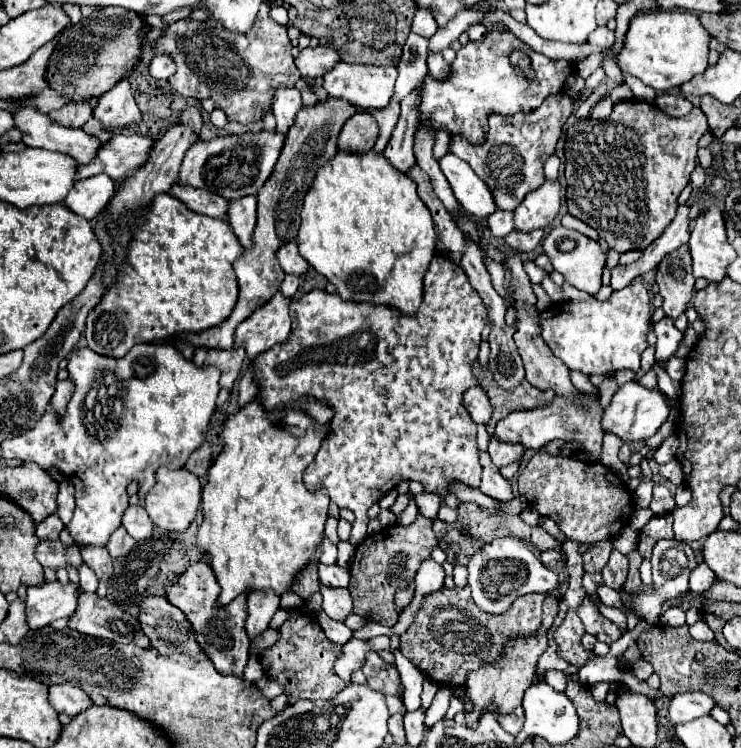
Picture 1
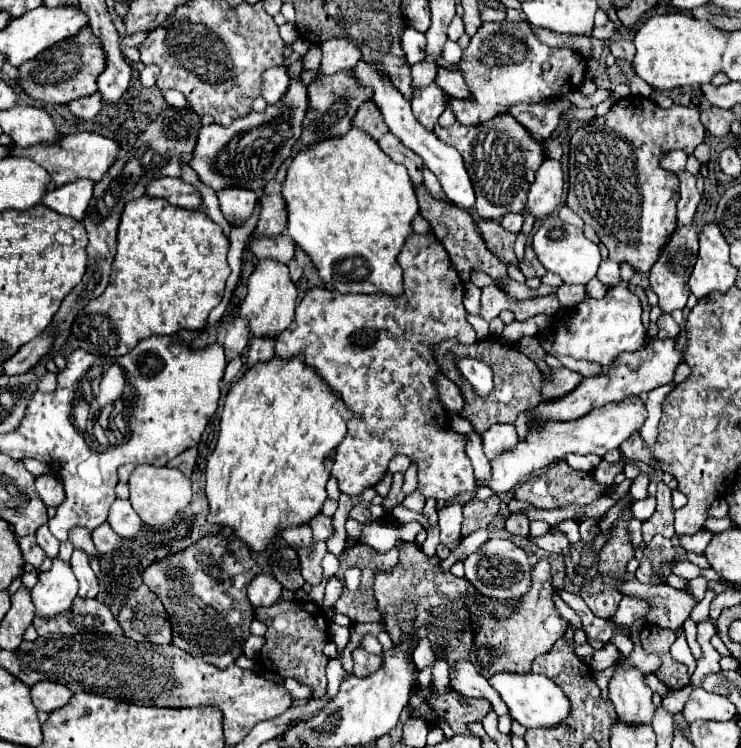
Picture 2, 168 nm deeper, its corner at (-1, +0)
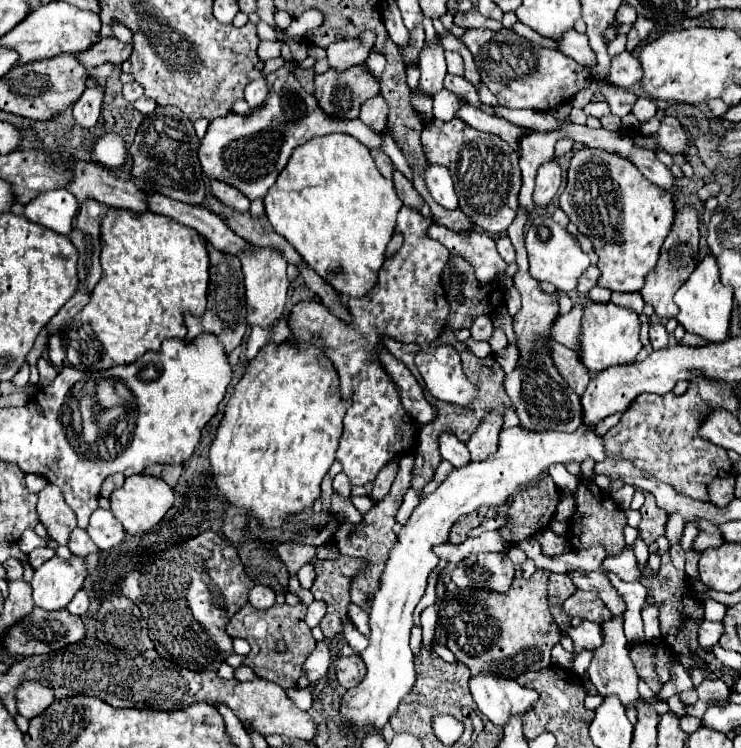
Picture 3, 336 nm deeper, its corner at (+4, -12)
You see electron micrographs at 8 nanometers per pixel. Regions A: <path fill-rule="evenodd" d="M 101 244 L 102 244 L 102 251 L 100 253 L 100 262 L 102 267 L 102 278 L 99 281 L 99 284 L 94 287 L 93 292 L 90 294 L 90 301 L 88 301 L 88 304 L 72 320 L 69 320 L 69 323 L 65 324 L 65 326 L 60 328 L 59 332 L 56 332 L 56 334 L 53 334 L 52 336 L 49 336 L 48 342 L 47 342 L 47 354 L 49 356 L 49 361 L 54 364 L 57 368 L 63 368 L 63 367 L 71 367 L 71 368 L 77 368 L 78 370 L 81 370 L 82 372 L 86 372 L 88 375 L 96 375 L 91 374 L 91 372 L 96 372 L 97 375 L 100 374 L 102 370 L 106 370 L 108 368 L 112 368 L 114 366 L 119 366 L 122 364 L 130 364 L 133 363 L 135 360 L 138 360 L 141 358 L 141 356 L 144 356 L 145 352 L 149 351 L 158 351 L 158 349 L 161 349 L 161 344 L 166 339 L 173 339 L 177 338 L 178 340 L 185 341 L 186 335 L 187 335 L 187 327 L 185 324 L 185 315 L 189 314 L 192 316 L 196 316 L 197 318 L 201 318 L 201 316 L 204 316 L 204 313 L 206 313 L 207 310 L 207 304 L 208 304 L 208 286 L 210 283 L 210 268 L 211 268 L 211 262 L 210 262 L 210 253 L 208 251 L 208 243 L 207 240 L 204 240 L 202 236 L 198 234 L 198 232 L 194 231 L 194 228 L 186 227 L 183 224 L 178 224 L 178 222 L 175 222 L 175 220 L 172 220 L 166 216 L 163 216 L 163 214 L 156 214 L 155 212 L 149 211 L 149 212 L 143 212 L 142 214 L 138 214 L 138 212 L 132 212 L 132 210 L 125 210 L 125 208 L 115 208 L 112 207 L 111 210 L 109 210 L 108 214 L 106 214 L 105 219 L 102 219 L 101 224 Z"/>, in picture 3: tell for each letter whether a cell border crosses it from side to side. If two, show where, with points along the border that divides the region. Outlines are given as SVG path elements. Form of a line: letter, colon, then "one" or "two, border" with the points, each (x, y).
A: one

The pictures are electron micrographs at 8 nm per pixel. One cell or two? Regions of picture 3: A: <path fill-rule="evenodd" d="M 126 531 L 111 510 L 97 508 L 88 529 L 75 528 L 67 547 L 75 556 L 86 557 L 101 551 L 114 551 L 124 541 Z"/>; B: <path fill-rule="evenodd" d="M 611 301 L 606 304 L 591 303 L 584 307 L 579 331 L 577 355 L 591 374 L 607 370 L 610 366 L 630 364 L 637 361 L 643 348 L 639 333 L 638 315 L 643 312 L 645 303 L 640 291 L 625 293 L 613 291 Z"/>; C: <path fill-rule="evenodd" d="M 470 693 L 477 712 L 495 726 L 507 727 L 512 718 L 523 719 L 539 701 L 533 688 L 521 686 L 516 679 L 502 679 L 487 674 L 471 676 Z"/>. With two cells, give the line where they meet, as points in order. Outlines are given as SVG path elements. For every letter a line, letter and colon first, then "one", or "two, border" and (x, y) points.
A: two, border (87, 530), (87, 534), (100, 551)
B: two, border (611, 301), (619, 306), (627, 307), (638, 314)
C: one

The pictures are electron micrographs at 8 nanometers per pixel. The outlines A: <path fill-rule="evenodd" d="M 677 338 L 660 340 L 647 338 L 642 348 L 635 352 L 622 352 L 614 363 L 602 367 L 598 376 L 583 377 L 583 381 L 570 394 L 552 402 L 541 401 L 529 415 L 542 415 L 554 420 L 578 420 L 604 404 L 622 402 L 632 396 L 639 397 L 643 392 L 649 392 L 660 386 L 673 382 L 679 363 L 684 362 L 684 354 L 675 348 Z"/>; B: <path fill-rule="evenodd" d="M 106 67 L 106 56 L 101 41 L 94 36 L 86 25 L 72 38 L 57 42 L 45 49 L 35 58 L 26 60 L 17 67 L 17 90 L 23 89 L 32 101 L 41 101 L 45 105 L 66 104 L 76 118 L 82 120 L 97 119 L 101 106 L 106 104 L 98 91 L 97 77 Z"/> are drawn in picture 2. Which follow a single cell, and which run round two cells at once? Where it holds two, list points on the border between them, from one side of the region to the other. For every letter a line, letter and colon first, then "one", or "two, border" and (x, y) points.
A: one
B: two, border (97, 91), (73, 99), (66, 104)

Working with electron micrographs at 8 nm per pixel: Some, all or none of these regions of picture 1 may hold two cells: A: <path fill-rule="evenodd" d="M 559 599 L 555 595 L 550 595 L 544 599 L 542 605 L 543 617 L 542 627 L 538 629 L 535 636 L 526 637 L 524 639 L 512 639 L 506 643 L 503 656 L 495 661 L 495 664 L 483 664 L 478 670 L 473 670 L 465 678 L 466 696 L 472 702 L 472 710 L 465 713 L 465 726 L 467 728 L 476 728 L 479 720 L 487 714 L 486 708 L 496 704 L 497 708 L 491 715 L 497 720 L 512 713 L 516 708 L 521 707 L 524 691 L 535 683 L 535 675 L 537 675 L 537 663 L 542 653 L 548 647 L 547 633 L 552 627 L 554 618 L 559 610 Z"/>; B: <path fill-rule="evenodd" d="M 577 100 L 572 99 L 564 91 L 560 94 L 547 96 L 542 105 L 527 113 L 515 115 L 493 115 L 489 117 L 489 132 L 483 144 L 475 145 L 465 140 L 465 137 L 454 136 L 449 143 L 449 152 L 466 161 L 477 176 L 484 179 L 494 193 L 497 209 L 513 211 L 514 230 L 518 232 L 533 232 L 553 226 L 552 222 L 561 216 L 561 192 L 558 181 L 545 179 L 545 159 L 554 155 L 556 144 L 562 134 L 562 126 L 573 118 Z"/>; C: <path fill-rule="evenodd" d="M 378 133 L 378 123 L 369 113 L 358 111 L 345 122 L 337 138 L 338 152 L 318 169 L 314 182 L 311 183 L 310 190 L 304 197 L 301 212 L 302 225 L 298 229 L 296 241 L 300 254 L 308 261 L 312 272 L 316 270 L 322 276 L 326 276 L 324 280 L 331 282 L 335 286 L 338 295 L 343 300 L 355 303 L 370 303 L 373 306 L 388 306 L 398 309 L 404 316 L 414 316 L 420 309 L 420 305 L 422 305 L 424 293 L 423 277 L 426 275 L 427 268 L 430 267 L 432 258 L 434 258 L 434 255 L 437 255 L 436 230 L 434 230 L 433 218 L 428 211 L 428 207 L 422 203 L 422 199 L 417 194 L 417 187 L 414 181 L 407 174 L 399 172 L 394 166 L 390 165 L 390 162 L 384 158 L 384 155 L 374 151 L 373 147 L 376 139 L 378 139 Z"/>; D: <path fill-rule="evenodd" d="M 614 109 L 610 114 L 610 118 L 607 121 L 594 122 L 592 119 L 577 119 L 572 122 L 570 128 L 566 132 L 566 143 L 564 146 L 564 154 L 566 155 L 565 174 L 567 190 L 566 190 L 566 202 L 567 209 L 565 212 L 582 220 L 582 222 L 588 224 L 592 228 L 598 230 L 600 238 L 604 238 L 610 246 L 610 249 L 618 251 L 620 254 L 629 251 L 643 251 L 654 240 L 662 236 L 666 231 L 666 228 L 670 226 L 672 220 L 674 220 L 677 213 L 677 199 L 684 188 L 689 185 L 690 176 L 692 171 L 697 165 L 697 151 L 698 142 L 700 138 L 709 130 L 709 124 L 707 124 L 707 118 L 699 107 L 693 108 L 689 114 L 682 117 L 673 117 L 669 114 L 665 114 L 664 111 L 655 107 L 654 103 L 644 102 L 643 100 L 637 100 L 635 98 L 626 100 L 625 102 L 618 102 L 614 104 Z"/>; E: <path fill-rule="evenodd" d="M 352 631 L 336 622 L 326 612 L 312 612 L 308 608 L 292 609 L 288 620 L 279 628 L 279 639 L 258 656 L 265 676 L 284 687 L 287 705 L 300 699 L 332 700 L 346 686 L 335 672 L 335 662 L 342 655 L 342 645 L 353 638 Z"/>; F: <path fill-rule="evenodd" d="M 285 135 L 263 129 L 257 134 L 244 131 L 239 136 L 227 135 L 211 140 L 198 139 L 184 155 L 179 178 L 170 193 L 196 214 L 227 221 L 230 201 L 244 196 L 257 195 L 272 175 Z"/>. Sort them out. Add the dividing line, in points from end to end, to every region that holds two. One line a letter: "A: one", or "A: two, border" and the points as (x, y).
A: one
B: two, border (545, 179), (528, 194), (513, 211)
C: two, border (372, 149), (370, 148), (362, 153), (338, 151)
D: one
E: two, border (315, 613), (315, 620), (321, 631), (331, 641), (341, 646)
F: two, border (177, 183), (217, 192), (229, 201)

